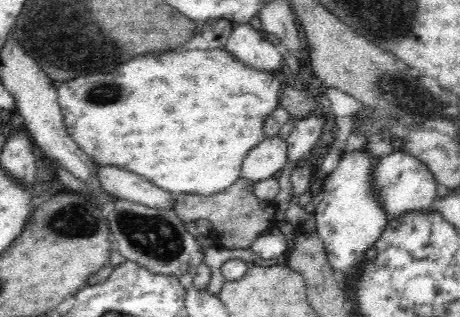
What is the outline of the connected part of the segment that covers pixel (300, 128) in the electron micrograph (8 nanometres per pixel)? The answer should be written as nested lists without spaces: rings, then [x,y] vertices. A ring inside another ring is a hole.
[[[312,115],[294,122],[294,127],[286,139],[286,161],[292,161],[298,166],[303,165],[303,157],[316,145],[322,133],[325,120]]]

